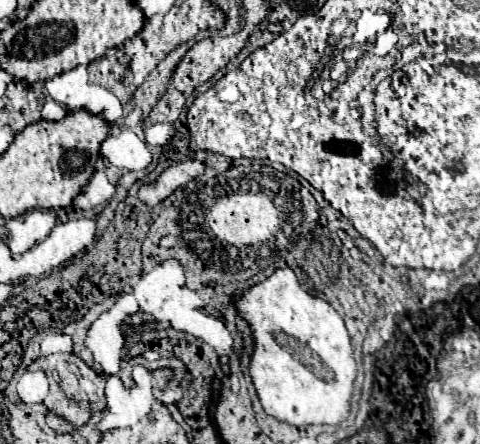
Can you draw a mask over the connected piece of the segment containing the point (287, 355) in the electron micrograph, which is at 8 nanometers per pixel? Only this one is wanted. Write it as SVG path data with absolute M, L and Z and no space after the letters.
M286 267L286 269L276 269L266 281L262 283L256 283L252 285L250 289L242 291L240 295L232 297L232 303L236 307L236 311L248 321L250 325L250 331L252 331L252 339L254 339L254 351L250 355L250 377L252 377L252 383L256 387L256 393L260 397L260 403L264 407L264 411L284 423L290 423L290 425L338 425L342 423L346 417L348 417L348 407L350 407L350 395L352 395L352 383L354 383L354 377L356 377L356 361L352 357L352 347L350 347L350 337L348 337L348 331L344 327L344 321L342 317L338 315L338 311L324 299L316 297L316 295L310 295L308 291L302 289L296 273Z

